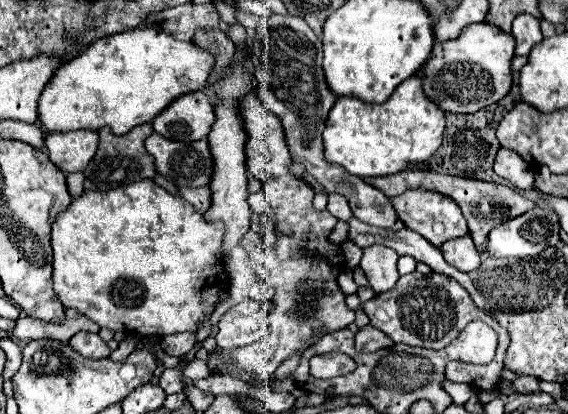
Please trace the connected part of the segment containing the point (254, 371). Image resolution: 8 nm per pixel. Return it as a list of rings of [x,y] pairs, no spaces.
[[[250,93],[242,101],[242,121],[248,133],[246,167],[262,183],[262,191],[266,193],[268,203],[276,213],[276,245],[274,249],[270,249],[264,243],[262,235],[256,233],[246,233],[240,245],[248,253],[256,277],[270,283],[276,289],[276,295],[272,303],[266,305],[270,317],[270,335],[240,349],[210,351],[208,369],[210,375],[228,373],[228,367],[222,367],[222,361],[230,361],[230,365],[236,367],[234,377],[260,387],[272,381],[278,365],[282,365],[304,347],[310,347],[316,341],[314,333],[330,333],[354,323],[354,311],[348,309],[346,295],[336,281],[340,269],[344,269],[346,265],[344,251],[340,245],[330,243],[328,239],[338,219],[328,211],[316,211],[312,205],[312,185],[302,181],[302,177],[290,173],[292,159],[284,143],[280,119],[264,109],[264,105],[258,101],[258,95]]]

